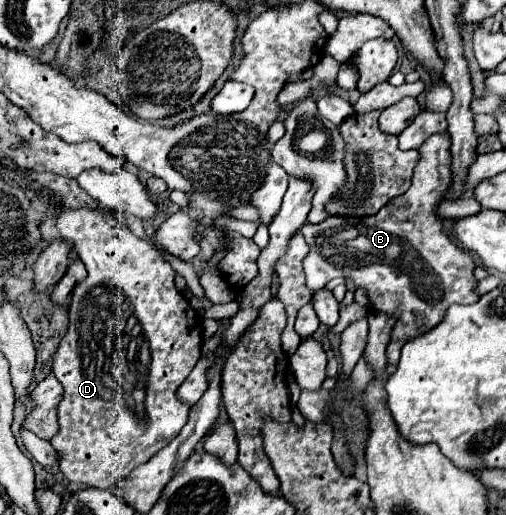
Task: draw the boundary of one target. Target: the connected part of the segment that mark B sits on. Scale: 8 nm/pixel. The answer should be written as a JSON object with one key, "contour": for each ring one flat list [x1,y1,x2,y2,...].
{"contour":[[449,132,435,134,419,148,419,164,413,174,411,188,393,198,377,216,361,220,331,216,325,222,301,228,311,252,305,258,307,288,317,292,331,278,349,276,357,288,365,288,371,306,387,310,397,318,387,346,391,364,399,362,401,348,407,340,433,330,447,314,451,304,471,304,479,300,473,276,475,262,471,254,459,248,443,232,443,222,437,214,439,204,451,186,451,136]]}

